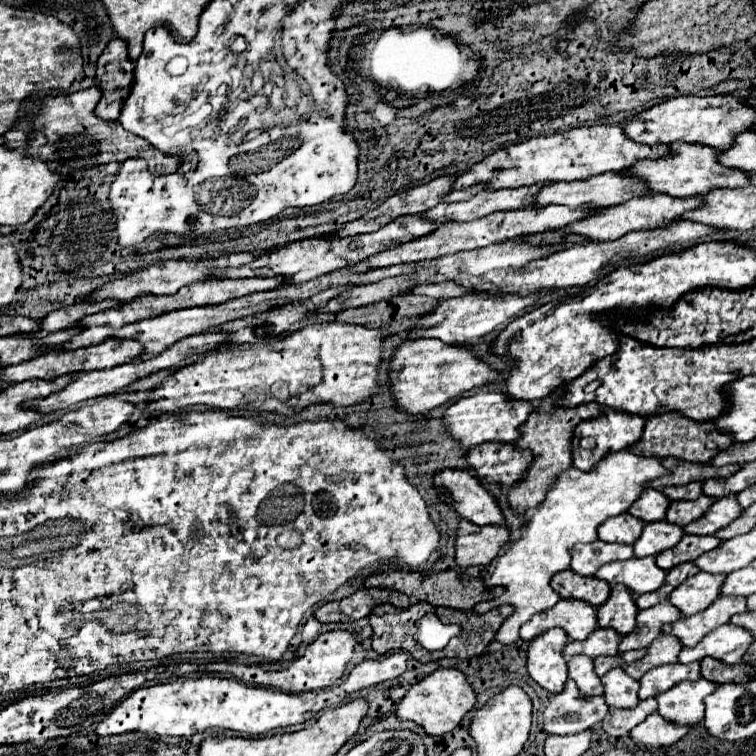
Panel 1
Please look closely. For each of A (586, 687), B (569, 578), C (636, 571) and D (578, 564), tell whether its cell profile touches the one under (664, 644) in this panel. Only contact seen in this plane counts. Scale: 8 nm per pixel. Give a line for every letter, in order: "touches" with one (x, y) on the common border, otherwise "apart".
A: apart
B: apart
C: apart
D: apart

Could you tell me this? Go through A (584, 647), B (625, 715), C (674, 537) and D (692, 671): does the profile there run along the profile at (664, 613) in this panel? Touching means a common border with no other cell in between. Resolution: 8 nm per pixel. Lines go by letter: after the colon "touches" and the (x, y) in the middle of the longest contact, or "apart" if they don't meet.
A: touches (618, 645)
B: apart
C: apart
D: apart

